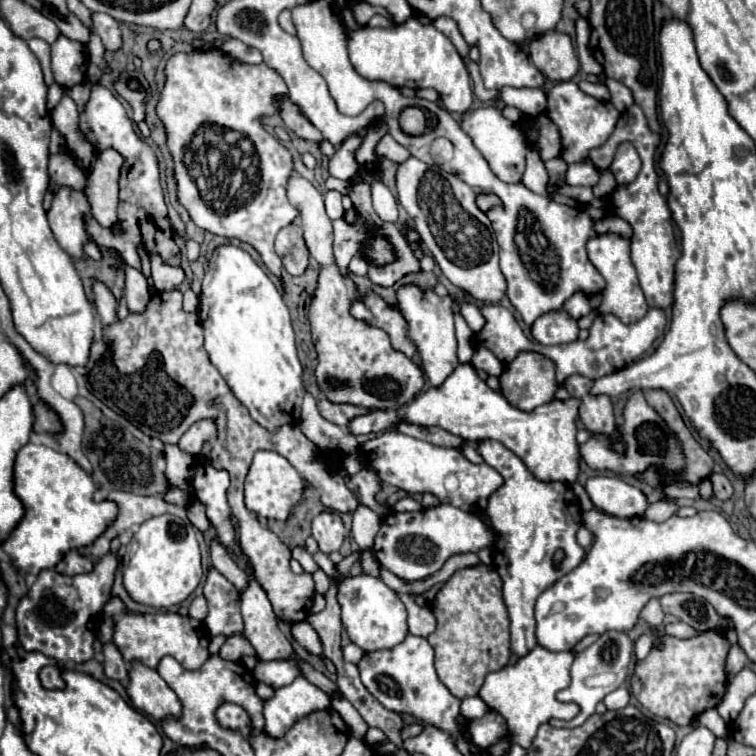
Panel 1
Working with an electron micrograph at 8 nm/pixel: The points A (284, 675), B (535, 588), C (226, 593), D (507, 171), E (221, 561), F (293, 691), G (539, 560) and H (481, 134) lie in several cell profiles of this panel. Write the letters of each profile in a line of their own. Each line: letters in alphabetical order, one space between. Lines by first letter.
A
B G
C
D H
E
F

